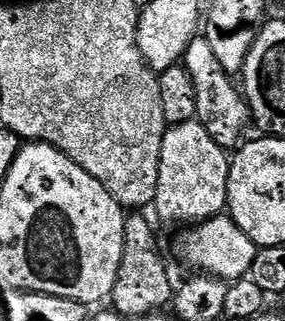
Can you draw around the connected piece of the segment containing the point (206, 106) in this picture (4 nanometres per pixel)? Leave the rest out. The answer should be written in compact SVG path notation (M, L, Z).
M205 36L192 40L192 44L186 49L184 65L192 76L192 84L196 84L197 121L201 122L208 136L212 136L216 144L220 144L222 150L233 151L247 137L246 129L251 129L252 126L250 106L244 100L243 91L236 85L232 75L224 72L224 67L220 65L220 60L216 60L216 52L212 52Z

